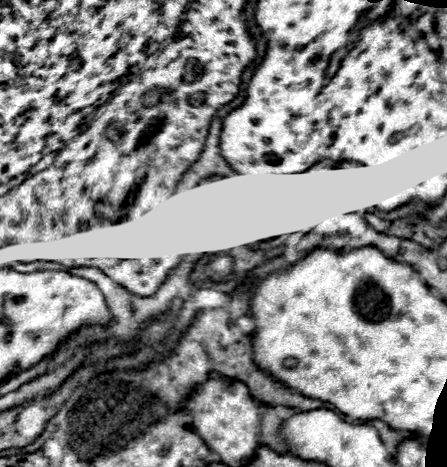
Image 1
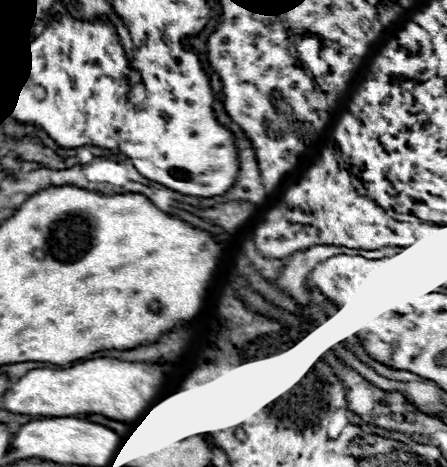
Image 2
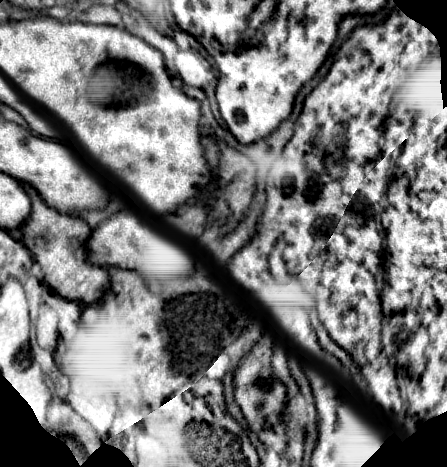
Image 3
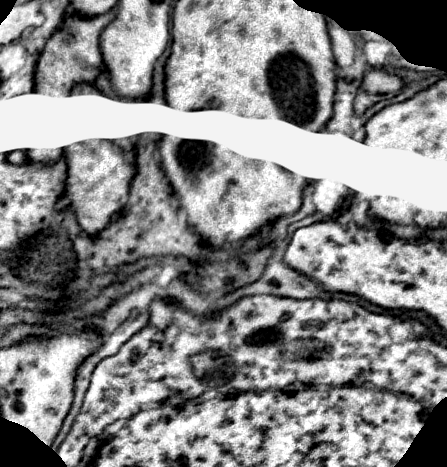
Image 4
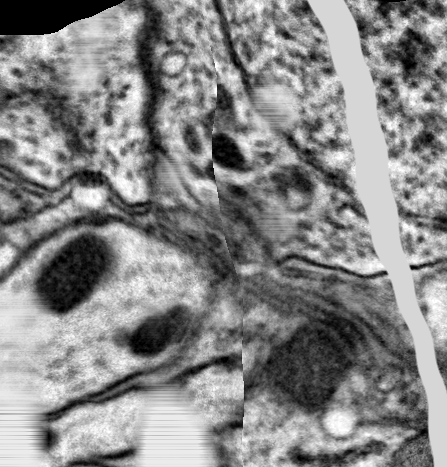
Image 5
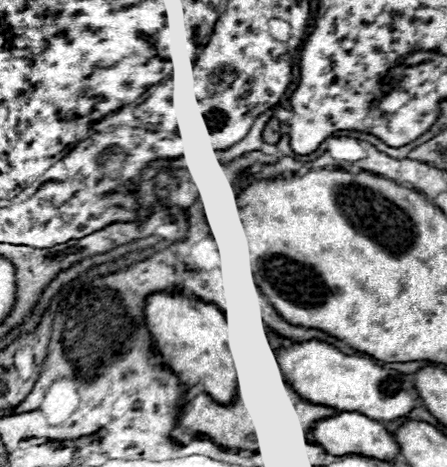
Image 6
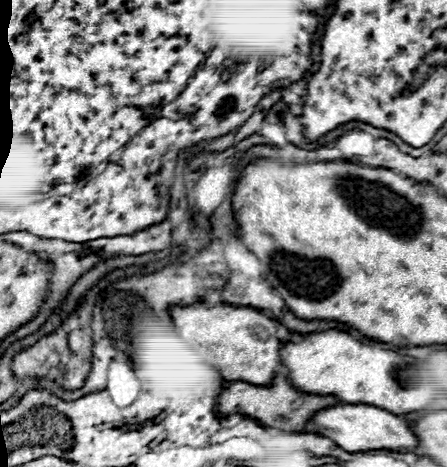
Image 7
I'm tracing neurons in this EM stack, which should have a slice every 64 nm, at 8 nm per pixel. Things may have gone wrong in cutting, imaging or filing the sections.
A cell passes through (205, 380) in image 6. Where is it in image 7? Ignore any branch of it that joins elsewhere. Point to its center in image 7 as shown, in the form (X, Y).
(218, 336)

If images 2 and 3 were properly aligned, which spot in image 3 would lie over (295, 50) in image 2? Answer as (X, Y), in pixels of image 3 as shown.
(392, 112)

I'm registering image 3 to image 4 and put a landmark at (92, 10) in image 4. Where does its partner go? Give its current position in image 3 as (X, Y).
(29, 214)

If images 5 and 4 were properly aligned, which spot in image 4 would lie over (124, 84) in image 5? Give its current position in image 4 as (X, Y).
(407, 287)

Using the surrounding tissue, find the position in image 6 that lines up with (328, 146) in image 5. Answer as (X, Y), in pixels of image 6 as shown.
(70, 118)

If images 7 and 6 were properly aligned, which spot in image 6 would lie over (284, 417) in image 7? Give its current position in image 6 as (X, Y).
(242, 436)

